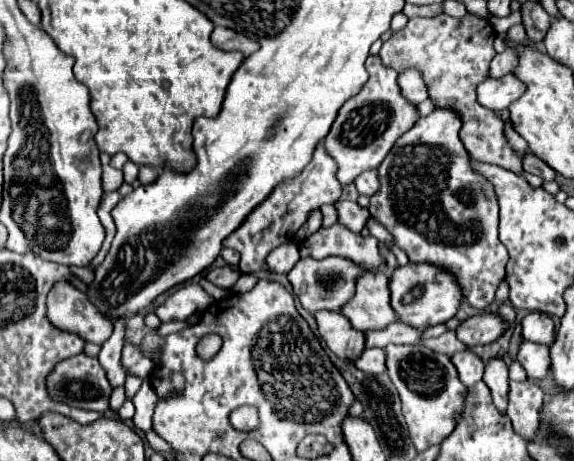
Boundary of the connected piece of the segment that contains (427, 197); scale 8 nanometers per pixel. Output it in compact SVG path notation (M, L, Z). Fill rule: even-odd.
M436 108L432 114L420 118L408 132L404 132L404 134L394 142L394 148L386 154L386 160L382 160L382 164L378 166L380 190L370 198L368 210L370 210L370 214L392 234L394 244L400 246L400 248L408 254L410 262L428 262L428 264L434 264L434 266L440 266L440 268L448 270L448 272L454 274L454 278L460 282L464 300L470 302L470 304L476 306L476 308L486 308L486 306L494 300L496 288L498 288L498 284L500 284L500 282L504 280L504 276L506 276L504 268L506 268L506 262L508 262L508 252L506 252L504 244L500 244L500 240L498 240L498 202L496 202L494 190L492 190L492 186L490 186L482 176L478 176L478 174L472 172L468 152L466 152L462 140L458 138L460 126L462 126L462 124L460 124L460 118L458 118L456 112L452 112L452 110L448 110L448 108Z

